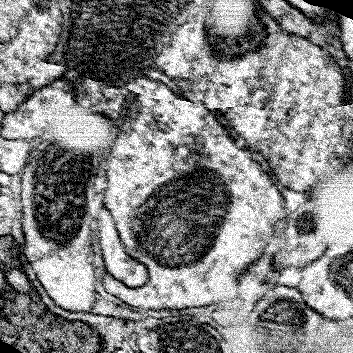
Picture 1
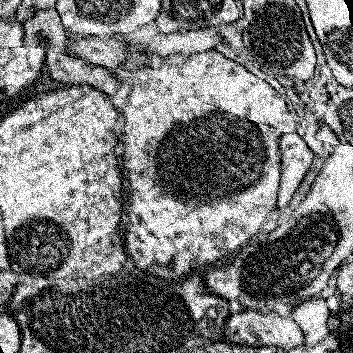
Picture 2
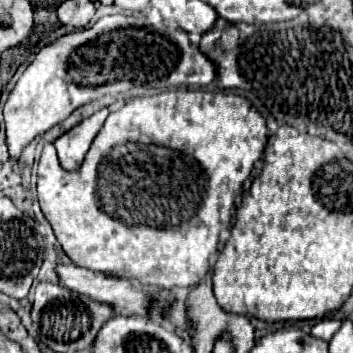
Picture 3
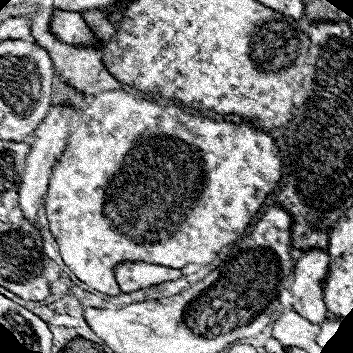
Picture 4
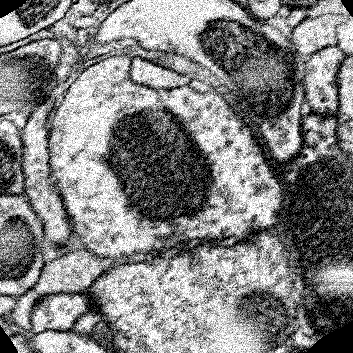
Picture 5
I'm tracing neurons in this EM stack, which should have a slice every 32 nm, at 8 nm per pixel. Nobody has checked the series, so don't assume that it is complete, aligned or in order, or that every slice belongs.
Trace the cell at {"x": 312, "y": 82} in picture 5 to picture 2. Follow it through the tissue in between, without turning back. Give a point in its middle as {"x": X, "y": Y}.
{"x": 250, "y": 327}

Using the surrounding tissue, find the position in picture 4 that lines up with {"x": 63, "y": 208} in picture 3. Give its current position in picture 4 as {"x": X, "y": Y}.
{"x": 79, "y": 244}

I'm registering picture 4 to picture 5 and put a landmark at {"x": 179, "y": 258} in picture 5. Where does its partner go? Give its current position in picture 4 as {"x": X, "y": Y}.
{"x": 186, "y": 95}

